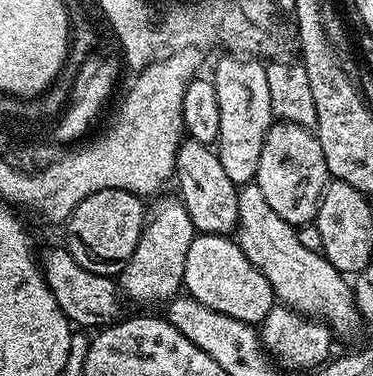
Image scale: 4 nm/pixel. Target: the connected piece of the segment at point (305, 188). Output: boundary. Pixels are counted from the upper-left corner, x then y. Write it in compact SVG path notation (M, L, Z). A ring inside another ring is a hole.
M289 121L273 124L262 143L262 155L258 158L254 182L262 191L266 203L270 203L270 207L274 207L274 211L278 211L286 223L297 227L313 224L329 180L326 158L315 132Z

